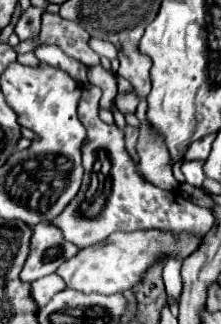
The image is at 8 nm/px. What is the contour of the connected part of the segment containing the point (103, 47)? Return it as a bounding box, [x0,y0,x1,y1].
[89,37,117,60]

